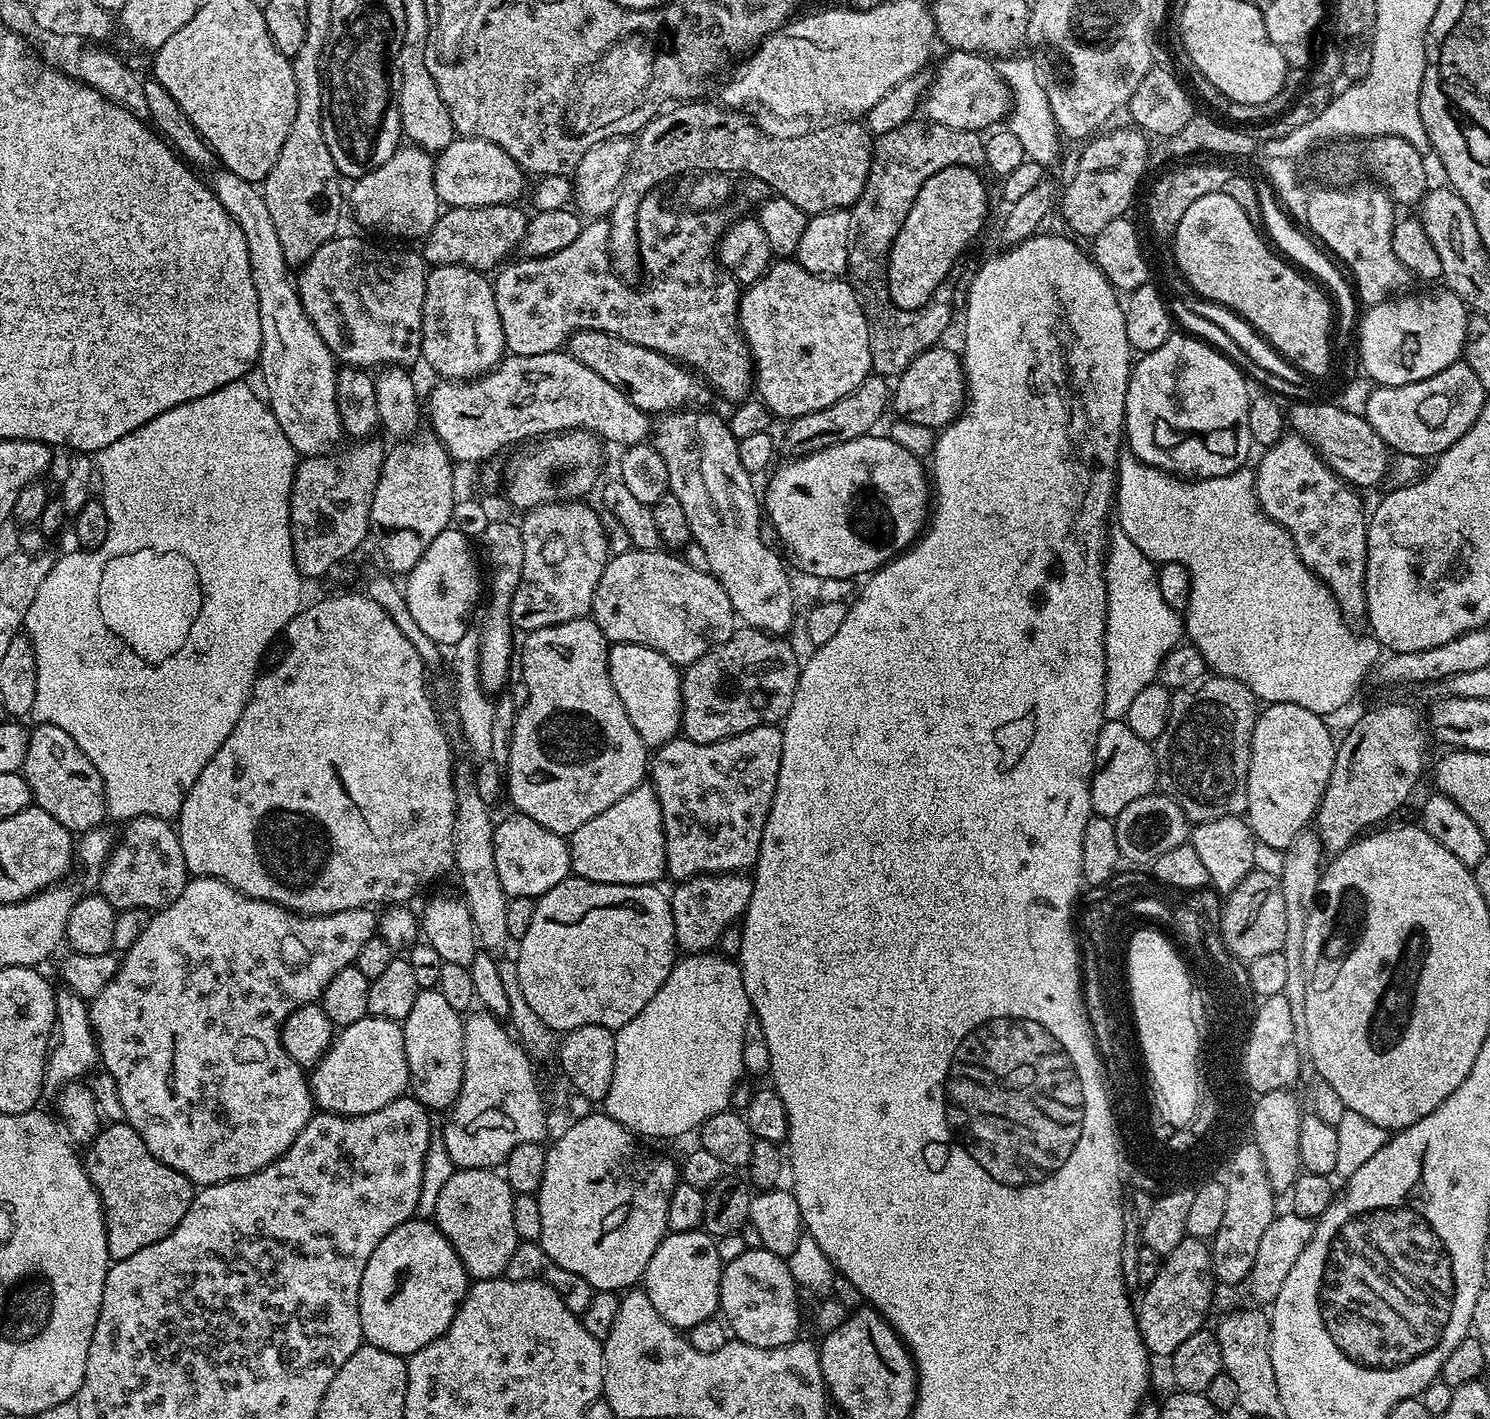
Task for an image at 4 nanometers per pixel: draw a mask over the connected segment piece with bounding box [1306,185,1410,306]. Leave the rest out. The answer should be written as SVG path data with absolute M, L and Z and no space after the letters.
M1362 185L1360 192L1351 188L1343 193L1327 191L1315 194L1314 198L1306 202L1308 224L1312 227L1311 235L1345 269L1348 267L1352 271L1351 279L1354 281L1359 303L1364 306L1381 304L1393 294L1399 293L1401 291L1399 288L1410 280L1410 273L1398 262L1392 246L1394 206L1384 201L1384 198L1372 200L1374 204L1370 204L1370 187Z

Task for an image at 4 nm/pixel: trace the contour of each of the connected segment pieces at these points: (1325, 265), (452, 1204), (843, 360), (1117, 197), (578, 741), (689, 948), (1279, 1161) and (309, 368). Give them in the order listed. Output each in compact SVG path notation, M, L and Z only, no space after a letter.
M1262 180L1256 187L1256 193L1258 204L1258 214L1260 217L1261 225L1269 238L1269 241L1273 244L1273 247L1291 263L1294 263L1297 267L1300 267L1305 273L1308 273L1315 281L1319 283L1324 282L1332 291L1336 292L1336 300L1334 296L1334 304L1336 307L1336 329L1333 337L1333 353L1350 364L1354 364L1356 360L1356 350L1349 342L1350 334L1355 327L1358 311L1358 304L1356 296L1351 286L1351 283L1345 278L1342 278L1340 272L1341 269L1337 266L1337 263L1317 244L1311 240L1311 237L1305 232L1305 234L1295 227L1295 221L1289 216L1284 215L1284 224L1280 224L1280 220L1276 220L1276 216L1268 216L1268 208L1282 208L1279 199L1274 195L1274 191L1271 185Z
M462 1168L453 1171L452 1177L442 1186L442 1194L438 1194L434 1223L440 1233L454 1246L458 1258L464 1263L469 1277L473 1281L494 1280L504 1276L506 1262L510 1262L510 1254L514 1254L518 1237L514 1230L514 1210L512 1202L514 1193L503 1175L490 1168Z
M780 258L768 269L761 280L757 280L740 297L740 331L748 341L748 350L752 354L754 365L754 388L759 399L771 412L773 417L784 416L791 418L802 414L814 414L818 410L830 407L834 402L846 398L872 372L871 334L868 330L867 319L861 310L855 291L844 278L829 278L826 276L811 276L808 271L792 258Z
M1129 129L1099 135L1079 153L1079 166L1060 198L1064 220L1077 237L1098 235L1107 223L1121 219L1130 210L1131 198L1140 188L1148 162L1148 144L1141 131Z
M591 618L571 620L554 626L539 628L527 633L524 639L524 653L519 653L518 660L524 663L524 684L528 687L528 701L516 713L516 724L513 726L511 744L509 746L509 762L506 765L506 796L512 799L512 804L519 815L534 818L538 826L546 826L554 834L565 838L571 837L578 830L578 826L586 826L590 818L598 818L602 810L610 810L618 798L626 798L630 790L645 783L646 773L650 768L650 749L642 742L638 730L634 730L634 722L630 722L630 714L626 714L626 706L622 706L622 698L618 698L618 690L614 690L614 682L610 678L608 654L610 641L604 637L602 630Z
M739 872L692 876L670 892L676 943L685 953L707 952L717 947L720 935L733 927L750 906L752 880Z
M1292 1090L1267 1092L1265 1096L1258 1096L1252 1105L1250 1140L1255 1144L1258 1154L1262 1154L1262 1166L1266 1168L1266 1178L1273 1192L1277 1194L1291 1193L1294 1182L1302 1171L1298 1154L1298 1130L1302 1109L1294 1093Z
M225 168L215 169L211 176L209 187L223 208L238 222L247 240L251 278L258 294L259 321L262 325L258 366L268 392L267 396L265 390L269 408L299 455L325 453L331 449L332 442L344 434L337 408L337 361L301 306L295 283L291 275L288 276L290 265L285 262L278 232L259 187Z

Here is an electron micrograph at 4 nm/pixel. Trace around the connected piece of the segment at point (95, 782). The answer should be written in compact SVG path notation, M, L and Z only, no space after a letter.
M37 723L31 729L22 775L32 788L33 801L58 818L69 832L83 834L105 823L108 802L104 797L102 778L94 762L82 754L74 738L58 726Z

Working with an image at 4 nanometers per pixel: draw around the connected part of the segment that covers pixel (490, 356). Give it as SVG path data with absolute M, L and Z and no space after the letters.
M442 264L436 267L433 267L431 271L428 272L428 289L426 290L426 294L424 295L424 329L422 330L422 334L420 335L420 351L422 353L423 363L428 363L430 367L433 368L434 371L437 372L437 377L443 378L444 380L475 380L479 377L485 376L487 372L491 372L493 368L496 367L497 364L500 363L501 360L504 359L506 355L506 345L504 342L504 331L502 330L502 318L498 318L498 306L496 305L496 290L493 284L493 281L489 279L485 273L477 272L475 268L467 268L465 264Z

